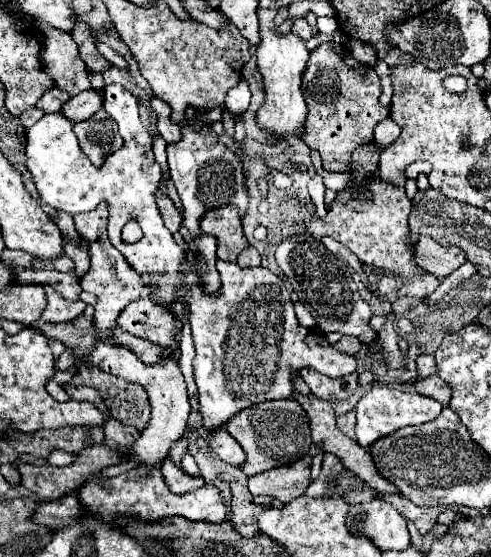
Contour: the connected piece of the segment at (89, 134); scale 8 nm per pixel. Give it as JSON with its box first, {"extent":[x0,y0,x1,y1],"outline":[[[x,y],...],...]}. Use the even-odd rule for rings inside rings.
{"extent":[74,111,122,167],"outline":[[[100,111],[86,121],[74,123],[74,133],[80,141],[80,149],[96,167],[100,167],[100,163],[104,163],[108,155],[112,155],[122,147],[118,125],[114,123],[112,117],[106,115],[106,111]],[[94,123],[110,123],[110,125],[94,125]]]}

